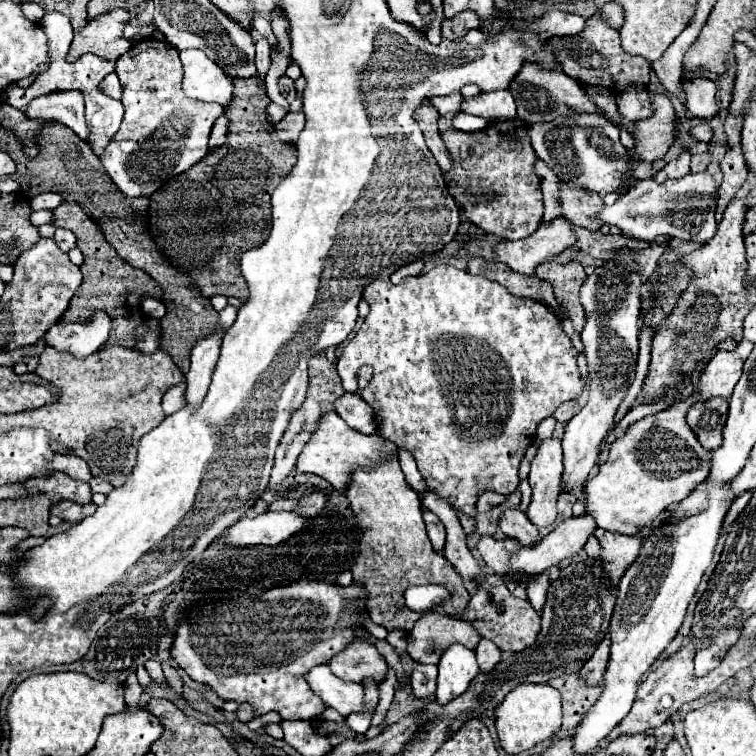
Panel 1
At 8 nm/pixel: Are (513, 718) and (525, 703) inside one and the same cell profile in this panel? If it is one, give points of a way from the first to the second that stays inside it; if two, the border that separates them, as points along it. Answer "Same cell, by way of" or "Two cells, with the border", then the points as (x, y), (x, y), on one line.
Same cell, by way of (514, 706)

